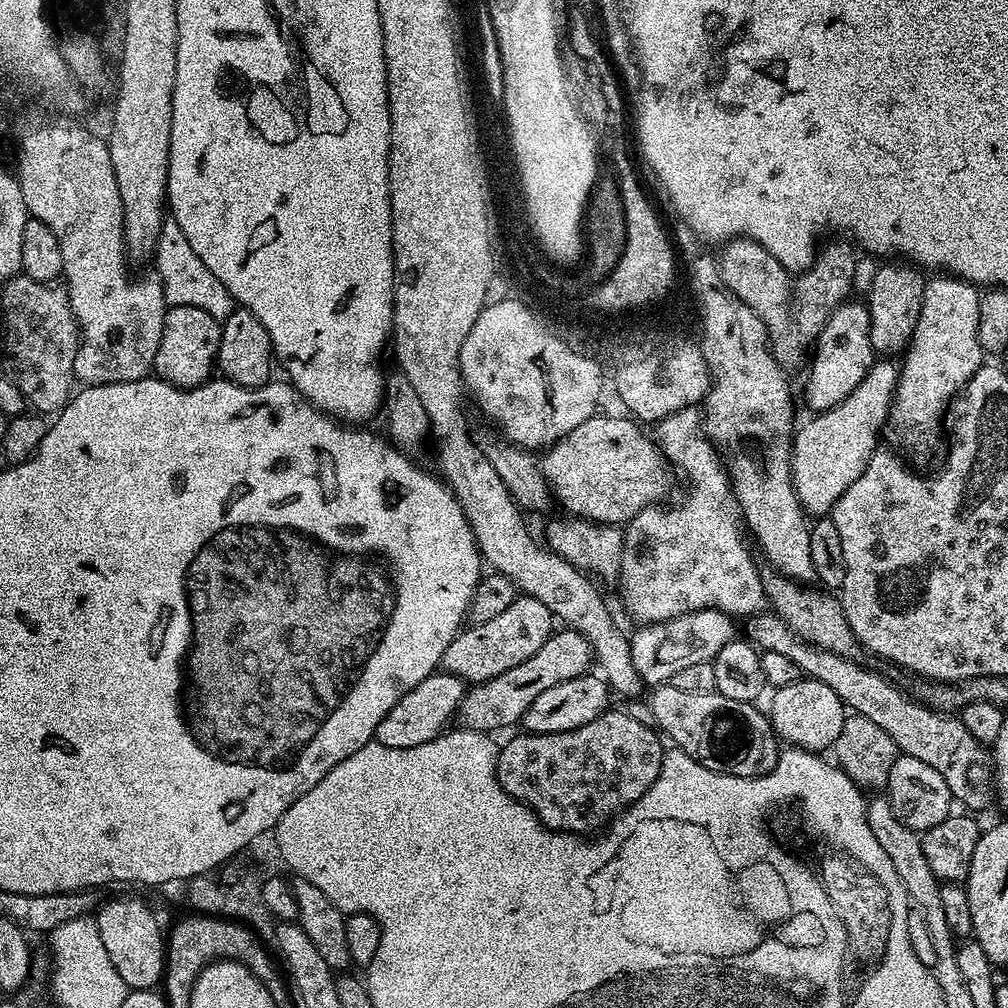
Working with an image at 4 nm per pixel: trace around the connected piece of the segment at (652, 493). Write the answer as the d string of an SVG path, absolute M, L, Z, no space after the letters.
M627 415L585 416L582 426L574 426L570 434L561 437L542 456L543 474L551 488L551 495L565 504L567 511L577 518L587 518L602 524L623 525L623 520L635 521L644 508L655 505L660 496L660 464L662 453L655 443L640 436L641 425Z

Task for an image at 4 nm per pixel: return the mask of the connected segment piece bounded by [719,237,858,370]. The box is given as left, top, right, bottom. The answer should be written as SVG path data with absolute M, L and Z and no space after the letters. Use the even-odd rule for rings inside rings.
M733 237L723 243L720 252L722 264L720 260L719 263L721 273L726 277L726 287L750 307L764 324L771 357L782 368L791 370L800 365L803 358L805 361L829 314L853 293L858 254L854 252L855 247L846 242L823 245L811 267L793 278L762 245L748 237ZM790 279L793 281L790 282Z

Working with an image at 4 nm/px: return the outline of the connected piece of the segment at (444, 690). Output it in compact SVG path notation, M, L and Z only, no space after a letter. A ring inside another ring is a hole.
M437 670L427 676L418 686L414 686L406 694L390 706L386 718L378 722L375 743L391 748L409 748L422 746L422 742L430 742L435 736L441 735L453 723L454 717L459 713L466 695L465 681L452 672Z

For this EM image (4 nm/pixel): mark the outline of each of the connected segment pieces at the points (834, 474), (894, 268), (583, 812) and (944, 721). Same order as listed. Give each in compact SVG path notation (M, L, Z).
M873 363L860 384L833 408L817 412L804 425L797 427L790 445L790 483L796 489L796 499L805 513L831 513L832 505L844 493L846 486L862 474L873 452L877 451L876 435L889 419L898 379L895 367Z
M884 262L877 267L873 286L866 295L868 337L872 343L872 351L876 354L880 352L903 353L914 334L914 326L920 313L924 292L924 280L922 276L919 276L921 273L915 267L896 263L900 262Z
M609 710L594 718L594 722L578 726L578 730L516 736L505 748L503 745L499 749L496 776L500 779L500 785L515 800L527 804L548 828L573 834L588 834L584 832L592 832L604 823L605 827L613 817L623 813L628 805L642 798L658 778L666 748L660 745L661 737L657 729L652 728L647 728L638 717L631 716L628 712Z
M811 644L804 648L796 648L792 656L796 656L794 663L800 660L797 669L805 677L821 680L838 694L845 709L853 713L870 718L875 725L886 730L893 738L899 751L905 756L918 758L927 766L937 771L938 780L958 805L965 804L968 808L984 808L994 800L994 768L990 763L990 756L986 753L985 745L975 740L966 730L966 726L959 718L950 717L943 711L937 710L927 703L915 704L907 700L894 685L888 684L884 676L855 664L855 659L839 656L833 652L823 652L821 648L813 648L808 652Z

